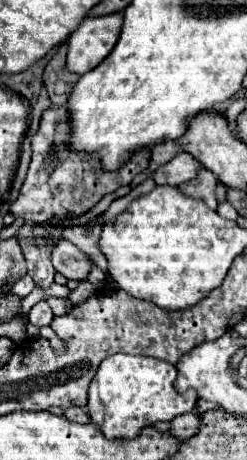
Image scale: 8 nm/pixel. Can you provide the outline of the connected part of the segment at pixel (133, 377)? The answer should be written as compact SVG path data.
M113 354L105 358L89 386L87 412L91 420L101 426L107 438L135 438L141 428L155 422L171 422L179 414L195 412L197 392L187 390L179 394L175 390L177 368L165 360L149 356Z

